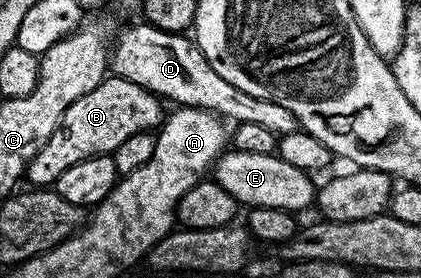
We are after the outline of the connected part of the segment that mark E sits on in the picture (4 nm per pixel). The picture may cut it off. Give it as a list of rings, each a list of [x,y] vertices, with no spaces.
[[[232,148],[220,155],[213,166],[213,179],[225,191],[233,195],[240,206],[247,205],[251,209],[286,209],[288,213],[298,214],[298,209],[312,208],[317,197],[316,182],[311,182],[308,170],[293,167],[293,163],[285,163],[275,153],[269,155],[253,155],[253,151],[241,151]]]

